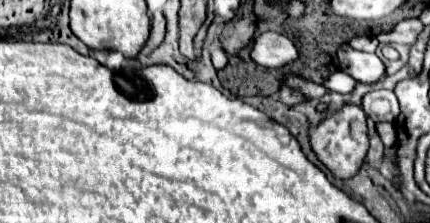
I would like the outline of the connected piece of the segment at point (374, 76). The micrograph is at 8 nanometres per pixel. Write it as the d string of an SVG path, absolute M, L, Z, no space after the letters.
M343 44L337 50L341 70L361 84L375 84L385 76L385 64L377 54L365 54Z

